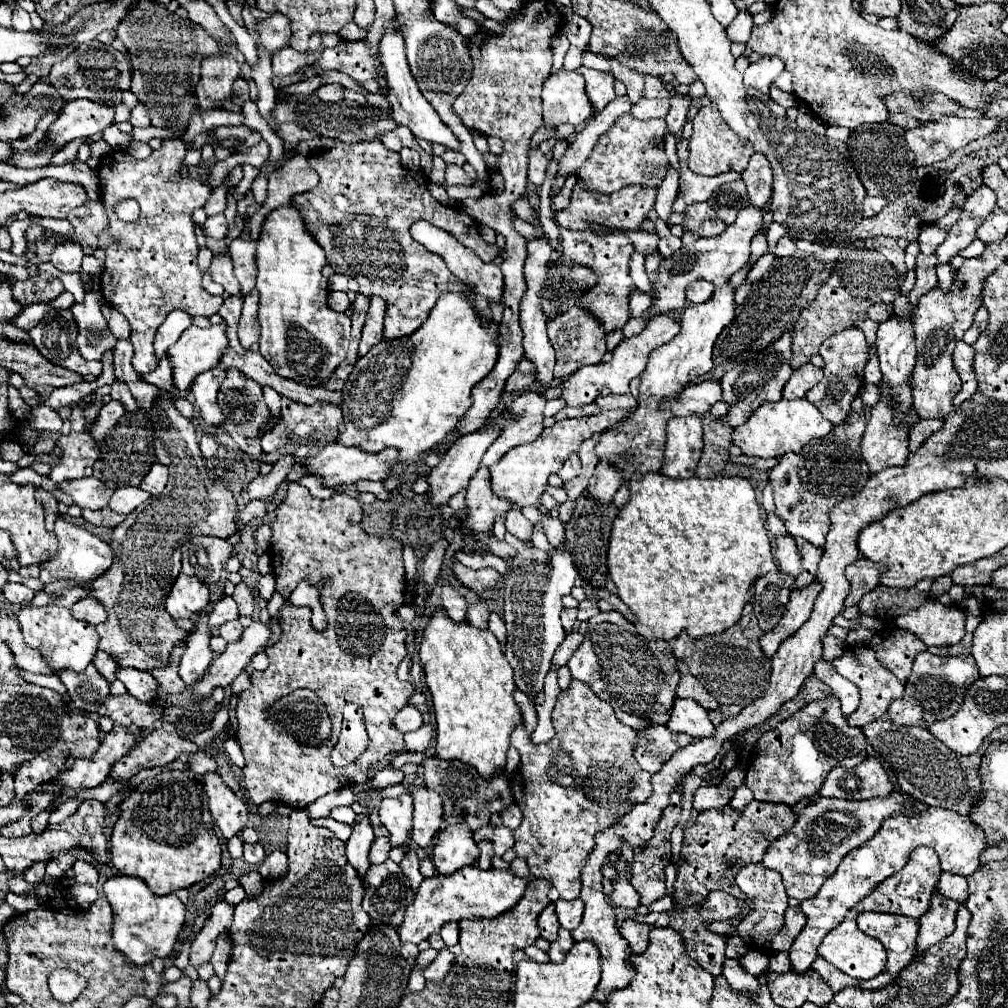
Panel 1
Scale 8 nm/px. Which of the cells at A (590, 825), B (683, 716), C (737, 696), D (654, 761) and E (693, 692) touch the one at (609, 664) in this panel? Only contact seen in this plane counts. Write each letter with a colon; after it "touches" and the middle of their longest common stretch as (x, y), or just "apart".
A: touches (606, 702)
B: touches (669, 710)
C: touches (672, 650)
D: touches (650, 725)
E: touches (679, 677)

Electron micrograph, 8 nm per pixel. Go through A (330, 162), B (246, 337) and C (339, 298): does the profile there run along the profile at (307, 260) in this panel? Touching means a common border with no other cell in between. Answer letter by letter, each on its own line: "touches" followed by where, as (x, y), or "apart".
A: touches (309, 230)
B: touches (257, 314)
C: touches (331, 307)

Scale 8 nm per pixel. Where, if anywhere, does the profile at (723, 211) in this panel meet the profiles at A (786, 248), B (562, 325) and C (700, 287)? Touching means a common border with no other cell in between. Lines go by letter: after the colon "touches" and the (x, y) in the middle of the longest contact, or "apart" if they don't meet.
A: apart
B: apart
C: apart

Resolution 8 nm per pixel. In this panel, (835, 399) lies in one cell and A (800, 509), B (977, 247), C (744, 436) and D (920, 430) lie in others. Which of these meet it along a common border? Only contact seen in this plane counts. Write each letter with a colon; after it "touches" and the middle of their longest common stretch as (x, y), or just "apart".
A: touches (843, 422)
B: apart
C: touches (819, 411)
D: apart

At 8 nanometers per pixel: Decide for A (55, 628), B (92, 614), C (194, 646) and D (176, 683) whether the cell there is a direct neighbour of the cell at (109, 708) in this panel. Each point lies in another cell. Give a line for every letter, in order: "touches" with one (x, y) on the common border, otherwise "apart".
A: apart
B: apart
C: apart
D: touches (156, 706)

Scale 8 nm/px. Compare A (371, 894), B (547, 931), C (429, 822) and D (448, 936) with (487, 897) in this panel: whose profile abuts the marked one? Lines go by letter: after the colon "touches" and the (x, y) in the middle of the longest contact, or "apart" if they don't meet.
A: touches (405, 910)
B: apart
C: apart
D: touches (445, 923)

